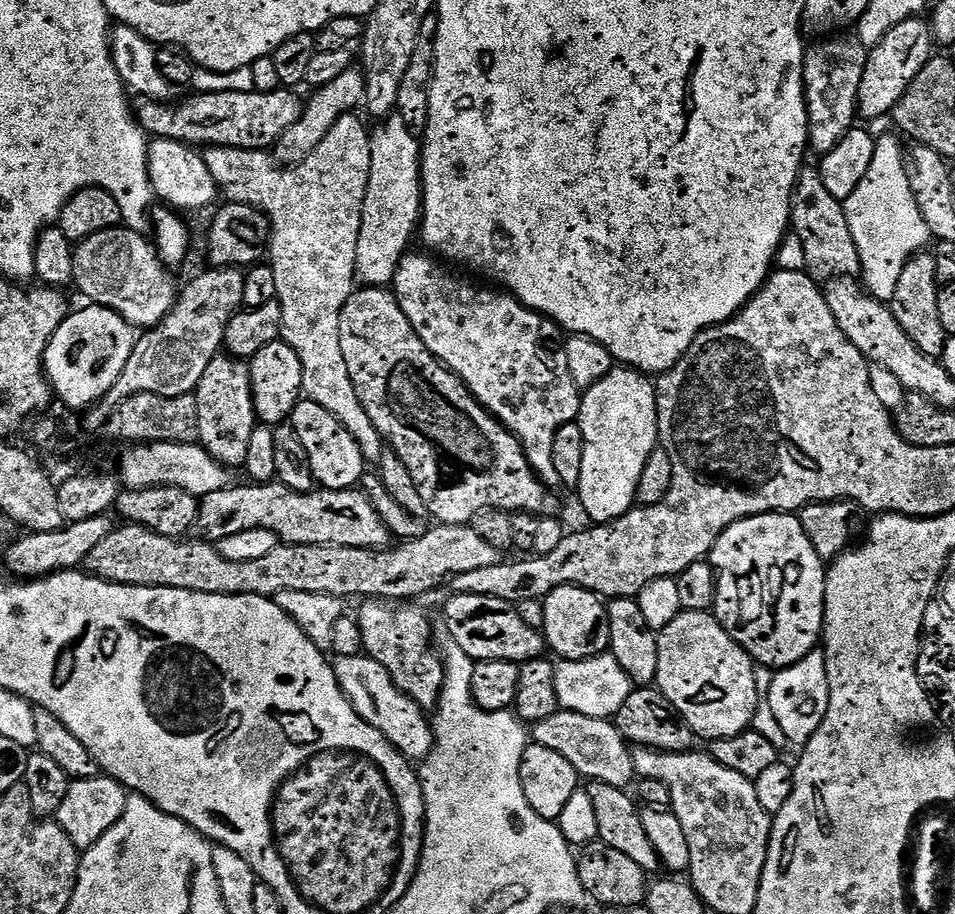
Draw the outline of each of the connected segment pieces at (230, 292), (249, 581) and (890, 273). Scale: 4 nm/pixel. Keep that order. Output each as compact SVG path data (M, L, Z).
M216 266L211 270L194 277L184 289L181 287L176 303L160 324L147 329L137 339L122 374L112 386L113 397L145 392L178 398L195 393L206 368L224 348L224 327L244 303L245 273L236 266Z
M125 523L123 527L113 527L112 532L106 534L106 538L102 538L102 542L98 542L98 546L94 546L90 550L90 554L84 559L83 563L83 567L89 576L96 576L99 580L109 580L111 584L133 584L134 586L146 586L147 588L177 588L178 590L190 590L191 592L201 592L202 594L222 594L223 596L267 596L272 598L275 597L276 593L282 591L306 591L341 598L364 596L360 598L379 598L384 602L408 602L416 598L412 596L426 595L431 588L438 587L443 580L445 583L451 581L452 577L458 574L466 574L470 570L482 570L486 566L498 566L505 563L506 560L503 551L496 549L483 536L476 534L475 530L468 524L446 525L437 523L435 526L429 527L428 532L422 535L422 537L405 539L399 545L401 548L395 548L395 546L387 548L359 548L358 546L338 546L337 544L285 544L280 542L277 543L274 550L270 550L270 554L262 554L262 558L250 558L249 560L231 560L230 558L226 558L215 543L205 542L200 538L195 538L196 540L188 540L189 538L179 540L175 536L163 536L157 532L151 532L150 529L143 528L141 524Z
M881 135L877 139L874 158L870 158L870 170L866 170L866 178L858 182L858 190L854 190L854 194L850 194L850 198L843 201L842 211L848 223L848 235L852 237L852 247L856 248L860 255L860 270L867 291L877 300L892 301L894 289L898 286L898 278L902 278L902 270L908 260L921 251L927 245L924 243L930 240L927 222L920 213L912 189L910 168L906 163L906 150L904 154L903 146L894 137Z

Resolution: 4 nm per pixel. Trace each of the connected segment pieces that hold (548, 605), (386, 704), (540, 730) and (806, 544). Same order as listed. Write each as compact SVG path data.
M567 584L556 588L549 596L544 597L544 620L542 623L542 636L554 651L560 655L561 661L566 660L593 660L595 656L605 655L610 648L610 622L605 601L595 592L587 592L585 588L576 588Z
M361 654L339 656L332 665L336 681L339 682L344 695L355 703L357 712L365 720L375 724L384 733L388 741L408 754L420 751L423 753L433 747L434 736L430 731L429 721L428 724L424 721L425 713L404 695L381 663L370 659L366 654Z
M557 710L552 716L536 722L534 730L535 743L562 754L562 758L573 764L581 777L623 789L627 789L628 783L634 780L632 748L611 719L599 720L571 710Z
M767 512L761 516L751 516L745 520L739 520L731 524L727 530L720 535L718 542L713 546L710 553L710 563L716 573L716 602L714 615L720 621L722 627L749 653L757 665L765 664L771 670L788 668L797 664L802 658L812 656L817 651L822 640L824 630L824 582L826 579L826 564L820 555L814 550L806 530L800 524L799 515L785 514L783 512Z

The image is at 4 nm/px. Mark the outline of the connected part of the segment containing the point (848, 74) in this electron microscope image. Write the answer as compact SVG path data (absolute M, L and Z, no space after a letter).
M828 38L805 51L804 93L807 102L809 145L818 154L829 152L847 134L858 116L857 96L862 71L867 60L867 47L858 40Z

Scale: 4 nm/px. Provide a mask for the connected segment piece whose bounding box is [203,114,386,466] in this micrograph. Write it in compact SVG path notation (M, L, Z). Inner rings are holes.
M349 114L342 117L342 119L332 127L330 134L326 134L326 138L322 138L322 142L318 142L318 146L306 159L285 167L288 168L285 172L280 168L267 168L267 166L264 165L268 160L267 155L269 155L269 153L264 150L252 151L250 149L209 147L207 151L203 153L203 157L225 201L233 204L249 204L251 208L259 208L268 218L270 235L266 245L266 256L270 261L271 268L274 272L275 285L277 286L274 300L282 310L282 326L280 327L280 331L282 333L283 343L289 344L294 350L294 354L298 354L298 362L302 362L303 395L309 400L318 402L318 406L330 410L330 414L334 418L338 418L341 426L352 435L354 442L360 447L365 461L367 461L369 465L376 466L379 465L382 454L386 449L386 441L374 426L374 422L370 422L370 414L366 414L366 410L362 406L362 402L350 382L350 374L346 370L346 358L342 358L342 342L340 341L340 315L346 306L346 302L352 297L354 291L354 285L352 285L352 283L356 280L356 272L358 273L358 250L360 249L358 234L362 226L362 206L366 202L366 190L369 187L368 179L370 178L370 166L372 165L372 137L370 135L370 128L369 125L364 125L358 117L359 115L356 114Z

